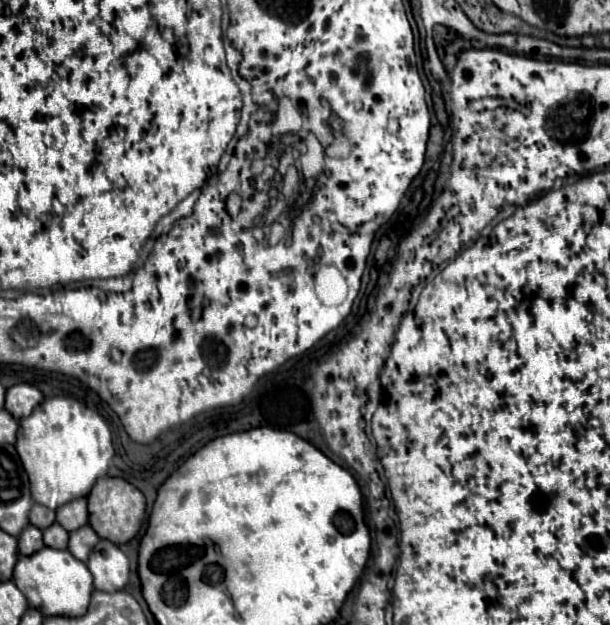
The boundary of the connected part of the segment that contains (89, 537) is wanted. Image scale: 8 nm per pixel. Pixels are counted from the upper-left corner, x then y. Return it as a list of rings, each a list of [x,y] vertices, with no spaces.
[[[83,526],[69,534],[69,552],[75,554],[75,558],[79,558],[81,562],[87,562],[87,556],[97,542],[99,542],[99,538],[91,530],[91,526]]]

